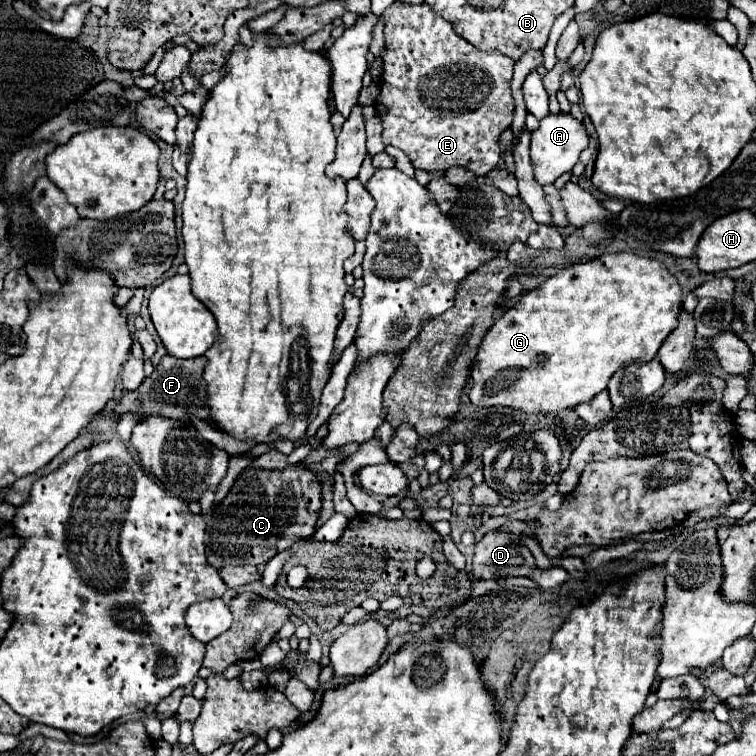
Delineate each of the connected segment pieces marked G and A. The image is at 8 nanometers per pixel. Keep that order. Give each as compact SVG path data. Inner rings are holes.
M616 252L616 254L602 254L598 258L594 258L592 262L580 262L576 266L558 270L552 278L548 278L540 288L534 288L530 292L526 292L516 306L512 306L500 320L496 320L492 324L492 328L486 332L478 354L474 358L472 364L472 390L470 390L470 400L476 406L508 406L508 408L516 408L522 412L560 412L566 408L574 408L582 402L592 400L598 392L602 392L608 386L610 376L620 370L622 364L630 364L630 362L650 362L662 342L668 338L668 334L676 328L678 316L682 312L682 292L680 292L680 284L678 278L658 260L652 258L642 258L636 256L632 252Z
M570 112L548 114L540 120L540 126L532 132L530 140L530 158L534 166L534 178L538 184L554 184L558 176L570 172L578 162L580 152L588 146L588 132L580 120L576 120Z

